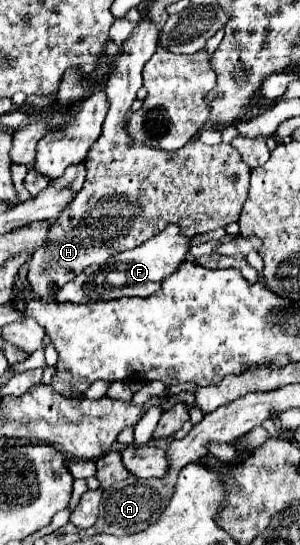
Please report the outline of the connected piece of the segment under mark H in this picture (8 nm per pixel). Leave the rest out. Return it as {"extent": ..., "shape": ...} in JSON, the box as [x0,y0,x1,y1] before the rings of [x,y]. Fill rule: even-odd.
{"extent":[27,17,251,299],"shape":[[[143,17],[123,43],[105,81],[109,111],[101,137],[89,149],[83,189],[53,223],[43,249],[37,249],[29,259],[27,279],[33,293],[41,299],[51,299],[87,267],[107,261],[113,253],[139,247],[171,223],[181,225],[183,235],[193,237],[239,221],[249,191],[251,169],[231,145],[205,145],[199,139],[191,139],[177,153],[165,153],[133,141],[125,131],[127,111],[143,83],[141,73],[155,47],[157,29]]]}

